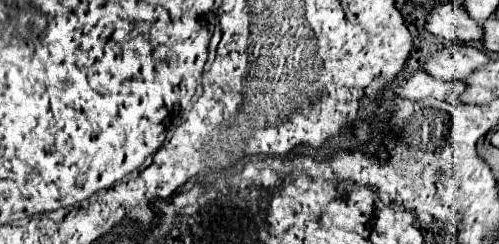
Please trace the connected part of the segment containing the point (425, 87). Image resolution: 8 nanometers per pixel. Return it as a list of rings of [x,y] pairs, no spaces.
[[[416,73],[412,75],[402,87],[396,87],[394,91],[400,97],[406,97],[410,101],[422,101],[426,97],[436,97],[436,99],[448,99],[448,97],[460,97],[468,85],[462,81],[442,81],[442,79],[432,79],[428,73]]]

